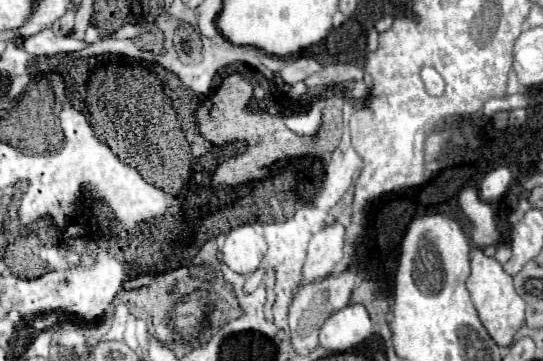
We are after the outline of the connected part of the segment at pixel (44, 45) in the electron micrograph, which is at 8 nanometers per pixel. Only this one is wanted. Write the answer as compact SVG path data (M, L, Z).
M42 30L23 41L22 48L34 56L50 56L60 52L78 52L84 50L88 44L84 40L72 36L56 36L52 30Z

